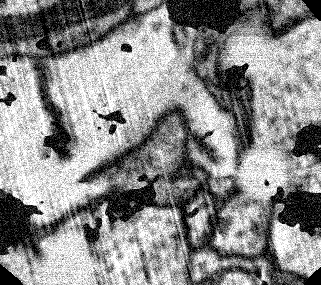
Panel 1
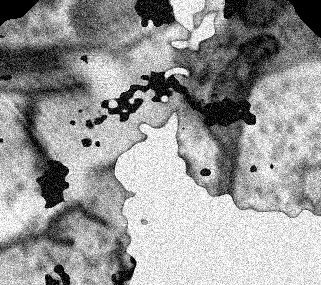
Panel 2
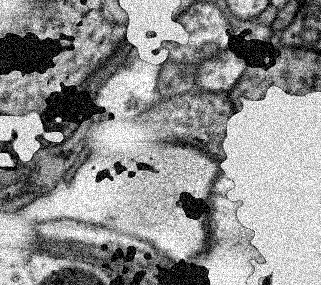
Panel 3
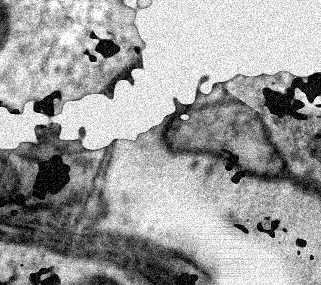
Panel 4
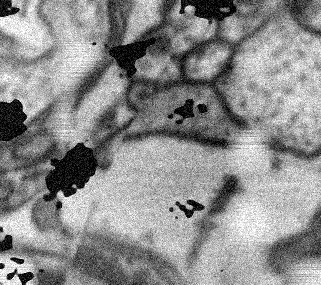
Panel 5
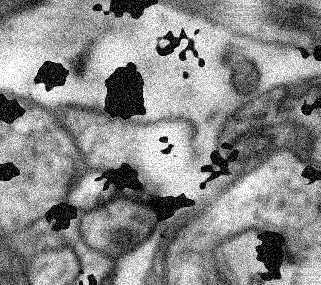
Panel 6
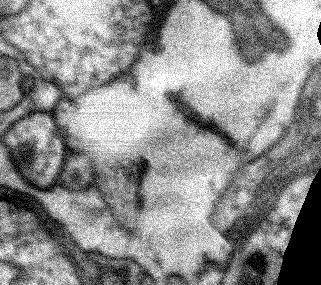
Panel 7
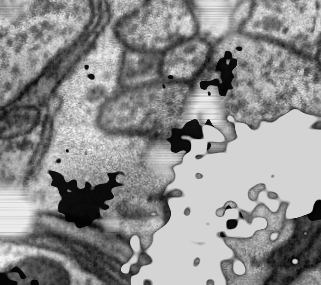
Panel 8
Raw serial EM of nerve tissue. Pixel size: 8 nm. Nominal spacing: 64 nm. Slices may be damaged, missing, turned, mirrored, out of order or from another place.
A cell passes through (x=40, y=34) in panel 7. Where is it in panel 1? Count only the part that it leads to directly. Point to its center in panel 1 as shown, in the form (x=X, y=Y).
(x=118, y=259)

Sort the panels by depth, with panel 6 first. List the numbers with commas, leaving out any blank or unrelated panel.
6, 5, 7, 1, 2, 3, 8, 4

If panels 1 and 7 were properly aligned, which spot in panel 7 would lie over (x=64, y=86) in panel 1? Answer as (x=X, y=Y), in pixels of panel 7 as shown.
(x=207, y=153)

